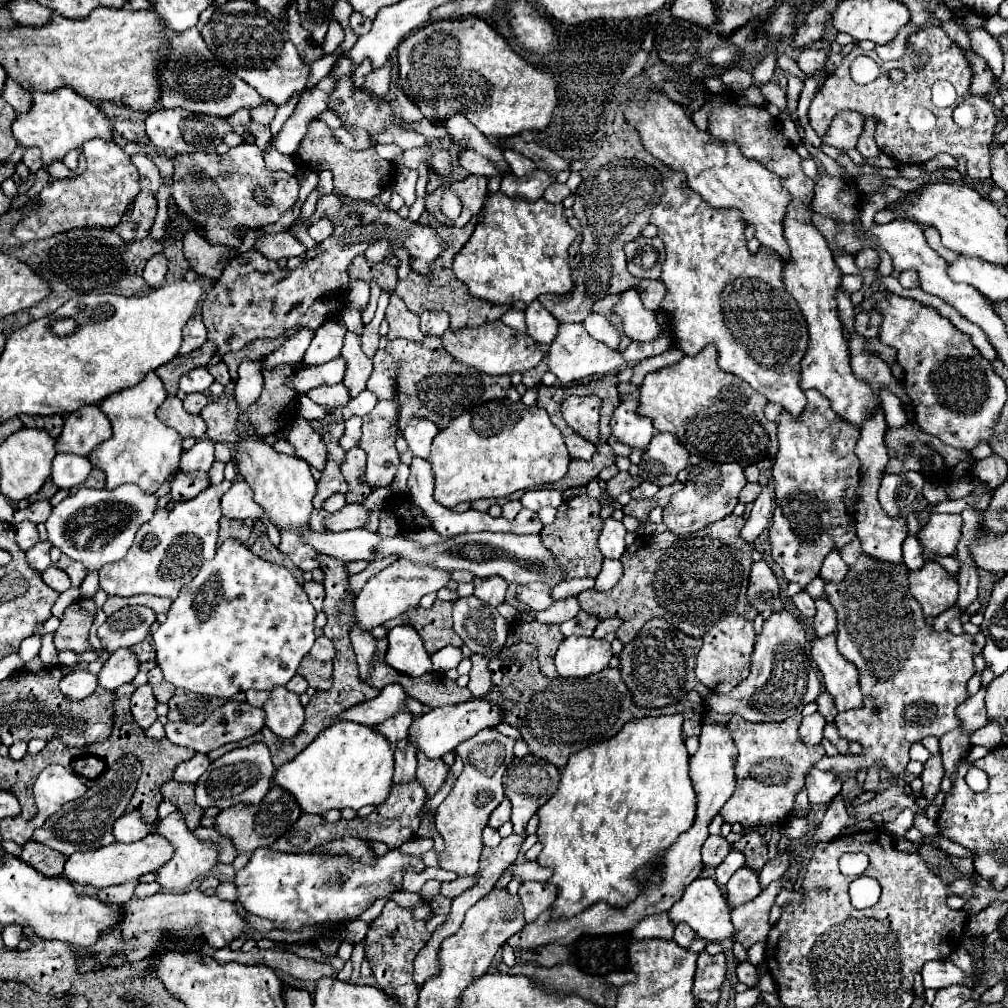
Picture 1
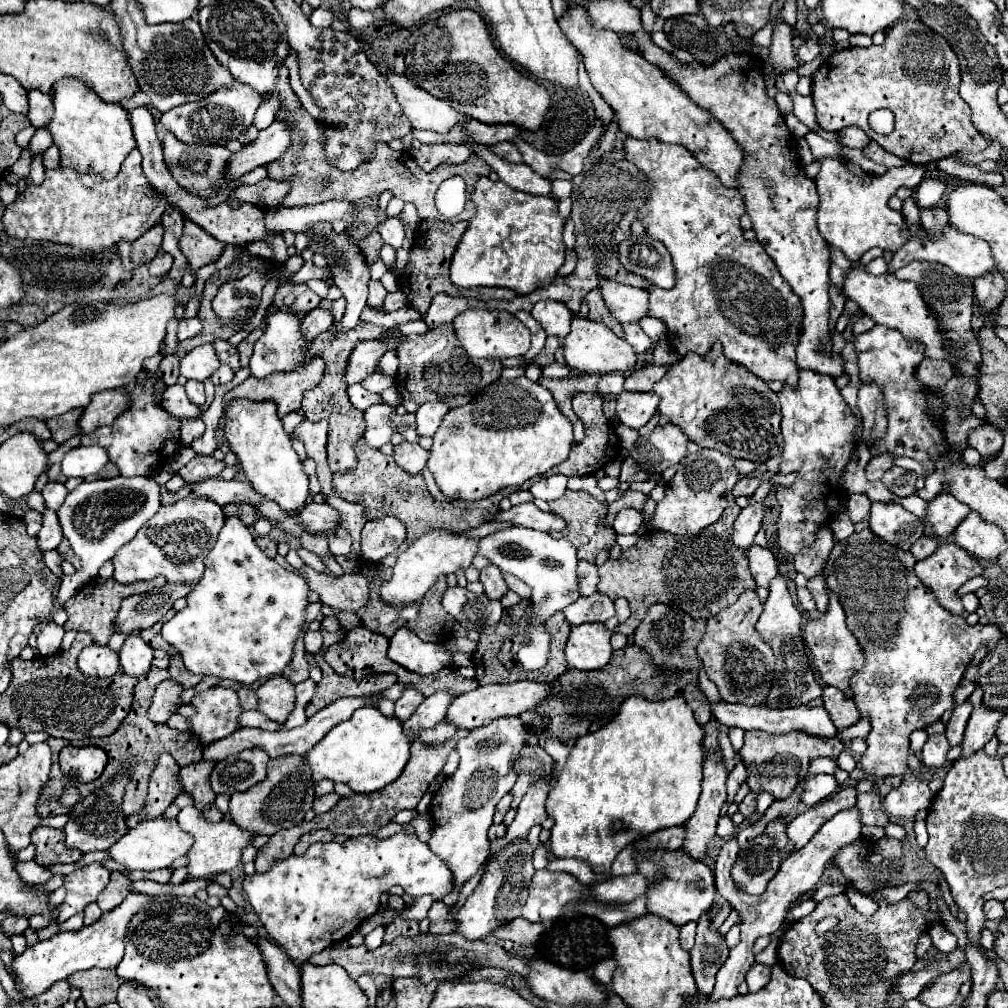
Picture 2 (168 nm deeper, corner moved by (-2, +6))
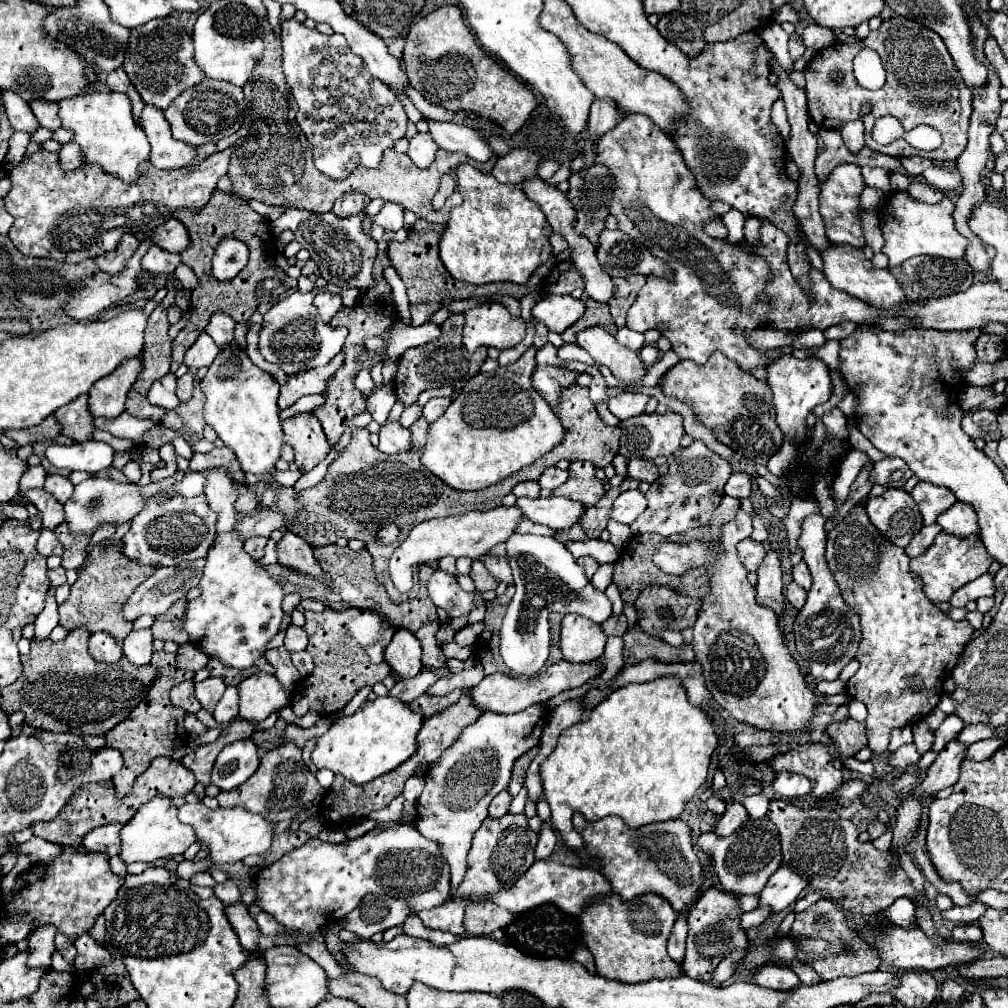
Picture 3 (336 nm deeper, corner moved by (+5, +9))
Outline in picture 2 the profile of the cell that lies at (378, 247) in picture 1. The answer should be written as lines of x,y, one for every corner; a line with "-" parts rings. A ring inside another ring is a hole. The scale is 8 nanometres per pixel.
388,217
388,219
378,227
378,233
382,235
384,243
392,245
394,249
400,249
400,247
402,247
402,241
404,241
404,225
400,223
398,217

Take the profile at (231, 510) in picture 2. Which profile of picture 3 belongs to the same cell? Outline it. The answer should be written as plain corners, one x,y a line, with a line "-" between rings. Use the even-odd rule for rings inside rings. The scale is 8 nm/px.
241,490
241,492
239,492
239,498
237,498
237,502
235,502
235,508
237,508
237,512
241,512
241,514
249,514
249,512
253,512
253,510
257,508
257,504
259,504
259,498
257,498
255,492

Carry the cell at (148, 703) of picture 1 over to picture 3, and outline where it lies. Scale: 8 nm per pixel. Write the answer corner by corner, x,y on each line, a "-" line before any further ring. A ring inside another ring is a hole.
185,680
171,690
171,704
191,714
195,714
201,708
199,702
193,698
193,680

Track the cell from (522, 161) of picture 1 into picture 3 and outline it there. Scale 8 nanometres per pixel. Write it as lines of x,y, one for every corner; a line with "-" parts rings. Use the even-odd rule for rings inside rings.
427,120
427,122
429,122
429,134
433,136
433,140
437,140
437,144
443,150
463,152
477,162
487,162
495,158
495,152
491,150
491,146
473,128
449,124
449,122
433,122
433,120

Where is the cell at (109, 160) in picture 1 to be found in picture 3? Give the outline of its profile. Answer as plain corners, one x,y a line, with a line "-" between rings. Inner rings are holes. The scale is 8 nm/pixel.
239,138
235,146
215,152
207,156
199,166
189,168
189,170
157,170
153,164
145,162
141,164
141,174
135,182
121,182
111,174
105,174
99,166
89,166
89,168
77,168
73,172
65,172
59,168
57,154
51,152
35,152
29,154
19,166
11,170
11,190
5,196
5,206
9,214
15,218
13,228
9,230
11,242
17,246
19,252
27,256
55,256
59,260
67,262
81,262
85,258
95,258
103,252
115,250
123,234
135,234
135,232
147,232
151,228
157,228
165,224
167,216
171,216
175,210
181,208
193,208
199,210
203,208
213,190
217,188
217,182
221,176
227,174
229,170
229,158
231,154
245,144
247,138

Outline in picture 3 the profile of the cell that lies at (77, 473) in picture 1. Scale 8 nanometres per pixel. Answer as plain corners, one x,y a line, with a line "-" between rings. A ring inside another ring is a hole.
75,442
71,446
59,446
51,444
45,452
47,460
55,468
65,468
69,472
85,470
89,474
95,474
103,468
109,468
113,462
115,450
105,442

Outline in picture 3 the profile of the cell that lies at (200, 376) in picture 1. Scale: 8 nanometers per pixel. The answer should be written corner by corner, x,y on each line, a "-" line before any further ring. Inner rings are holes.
205,332
195,340
195,344
185,352
185,360
183,364
187,368
203,368
203,366
211,366
211,362
215,360
215,356
219,354
217,344
211,340
211,336
207,336

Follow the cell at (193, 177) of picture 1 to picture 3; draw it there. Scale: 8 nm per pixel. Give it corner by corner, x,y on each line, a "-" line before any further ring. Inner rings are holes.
145,104
141,120
143,120
143,132
147,134
151,144
149,162
155,168
163,168
163,170
181,168
193,162
193,158
197,156
197,146
189,146
185,142
173,140
169,122
165,120
159,108

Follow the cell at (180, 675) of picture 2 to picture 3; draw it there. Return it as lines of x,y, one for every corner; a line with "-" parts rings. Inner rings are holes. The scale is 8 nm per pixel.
183,644
177,650
177,668
197,672
197,670
205,668
207,662
209,662
209,658
199,648
195,648
193,644

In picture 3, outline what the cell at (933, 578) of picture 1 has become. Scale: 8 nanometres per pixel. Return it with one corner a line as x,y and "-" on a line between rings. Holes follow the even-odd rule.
941,532
935,542
929,546
927,552
911,560
911,570
923,580
923,590
933,602
949,602
953,592
965,586
967,582
987,574
993,560
989,560
989,554
981,540
977,536
971,538
957,538
951,534

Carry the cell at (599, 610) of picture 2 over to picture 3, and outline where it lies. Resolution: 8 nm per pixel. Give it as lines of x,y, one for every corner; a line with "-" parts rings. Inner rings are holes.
601,564
599,570
591,578
591,584
595,588
599,588
601,592
605,592
605,588
611,584
611,576
613,576
613,566
611,564

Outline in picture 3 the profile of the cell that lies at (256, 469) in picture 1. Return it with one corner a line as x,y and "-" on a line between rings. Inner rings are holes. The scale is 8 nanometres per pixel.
233,342
217,354
201,382
201,388
207,396
205,422
217,432
225,446
235,452
241,470
255,476
273,474
285,446
285,434
281,430
277,408
279,384
273,380
273,376
257,368

